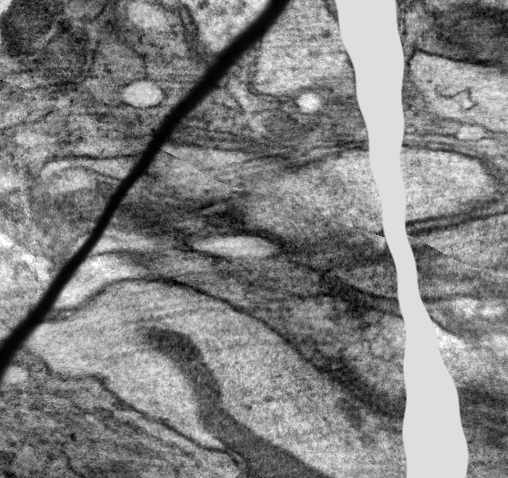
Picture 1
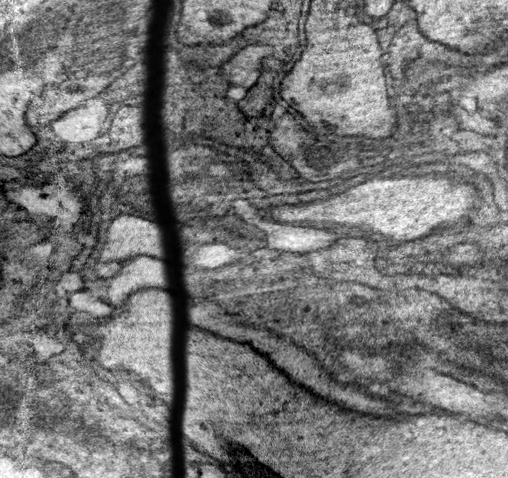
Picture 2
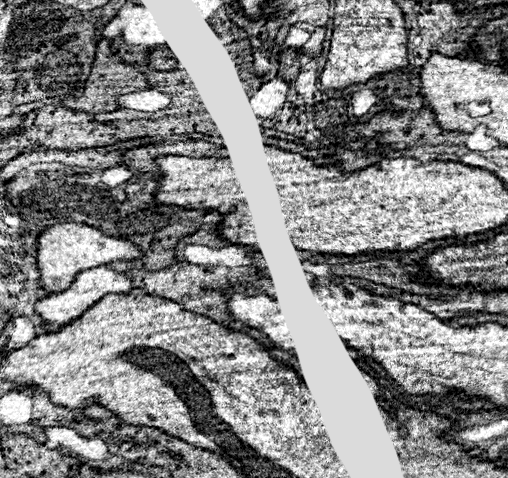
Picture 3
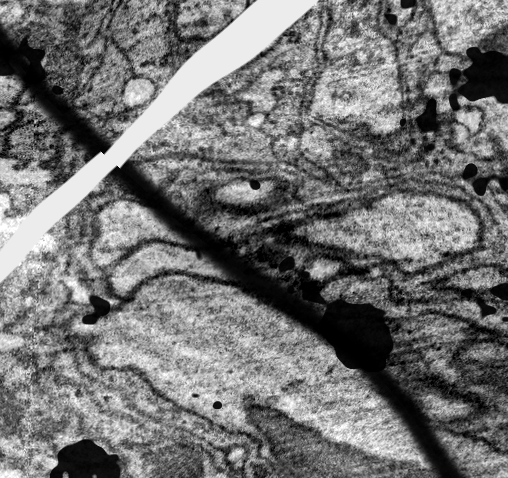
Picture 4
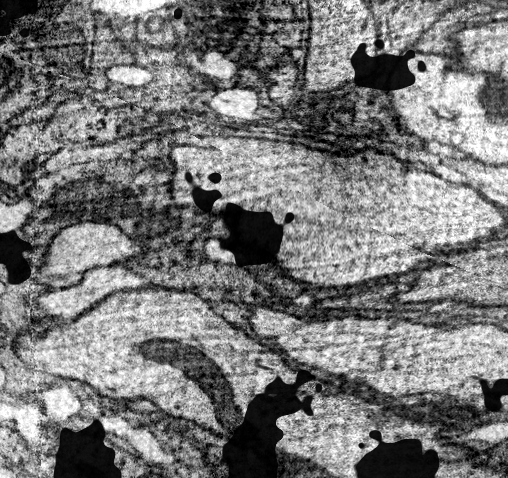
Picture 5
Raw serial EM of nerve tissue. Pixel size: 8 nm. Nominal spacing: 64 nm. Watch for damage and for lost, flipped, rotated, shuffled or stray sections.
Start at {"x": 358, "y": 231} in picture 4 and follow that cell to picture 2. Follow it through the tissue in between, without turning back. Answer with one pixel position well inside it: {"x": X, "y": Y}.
{"x": 405, "y": 208}

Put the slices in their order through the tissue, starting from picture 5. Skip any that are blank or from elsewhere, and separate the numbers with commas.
5, 3, 1, 4, 2

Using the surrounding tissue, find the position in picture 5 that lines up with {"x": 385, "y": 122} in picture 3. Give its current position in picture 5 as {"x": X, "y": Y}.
{"x": 368, "y": 122}

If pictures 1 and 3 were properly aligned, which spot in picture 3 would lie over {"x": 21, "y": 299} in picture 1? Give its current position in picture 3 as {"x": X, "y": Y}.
{"x": 1, "y": 283}

